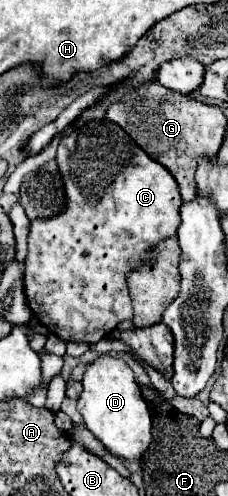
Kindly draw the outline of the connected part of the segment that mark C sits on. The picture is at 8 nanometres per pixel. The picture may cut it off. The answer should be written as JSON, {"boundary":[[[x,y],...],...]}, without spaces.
{"boundary":[[[106,118],[90,120],[82,128],[64,136],[58,146],[56,162],[66,184],[70,206],[66,206],[60,216],[32,220],[24,272],[26,302],[36,320],[64,342],[96,344],[110,334],[116,324],[122,320],[132,320],[126,276],[132,268],[136,268],[136,264],[146,262],[152,256],[150,252],[158,242],[166,240],[168,236],[176,236],[182,198],[170,172],[152,160],[136,142],[132,142],[132,138],[118,124]]]}

